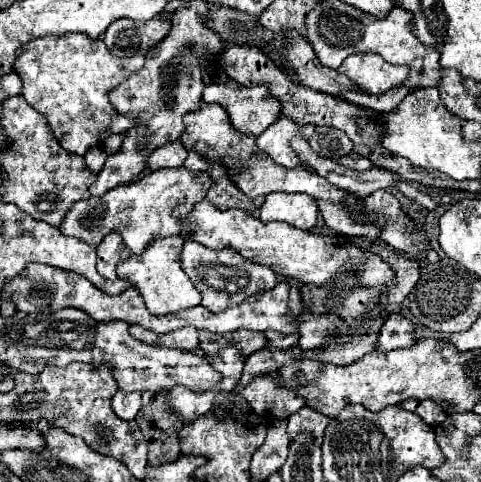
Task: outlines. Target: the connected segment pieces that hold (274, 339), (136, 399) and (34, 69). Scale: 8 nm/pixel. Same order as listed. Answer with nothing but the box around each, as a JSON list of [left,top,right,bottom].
[[265,331,299,349],[113,391,141,421],[15,33,145,155]]

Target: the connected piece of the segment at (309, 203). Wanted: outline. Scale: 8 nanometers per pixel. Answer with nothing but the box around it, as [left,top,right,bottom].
[261,193,317,229]

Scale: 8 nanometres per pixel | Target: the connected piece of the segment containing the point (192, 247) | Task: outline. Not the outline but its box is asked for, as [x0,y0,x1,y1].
[181,241,277,313]

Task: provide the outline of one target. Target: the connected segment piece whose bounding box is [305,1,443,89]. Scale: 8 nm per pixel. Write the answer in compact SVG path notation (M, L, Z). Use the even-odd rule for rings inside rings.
M321 1L305 17L307 39L315 49L317 59L331 69L337 69L353 53L377 53L387 63L409 67L409 79L403 87L439 87L443 67L439 65L439 51L427 49L411 29L411 13L403 7L395 7L385 19L375 19L365 11L359 11L341 1Z

